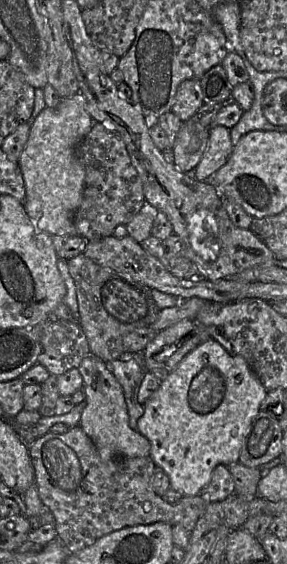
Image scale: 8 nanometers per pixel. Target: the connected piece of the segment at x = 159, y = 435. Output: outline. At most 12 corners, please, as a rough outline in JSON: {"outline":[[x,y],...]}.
{"outline":[[213,338],[143,405],[170,488],[237,463],[267,392]]}

